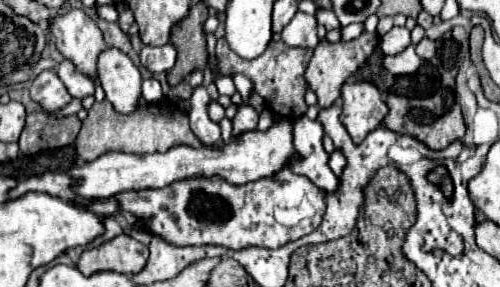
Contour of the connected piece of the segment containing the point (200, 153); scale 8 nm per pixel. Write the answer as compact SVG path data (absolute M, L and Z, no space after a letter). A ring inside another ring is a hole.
M280 118L274 122L266 132L250 130L238 136L232 136L230 142L222 142L216 146L176 146L168 152L160 154L124 154L124 152L110 152L100 156L94 162L86 162L82 168L72 166L70 176L78 182L74 190L84 198L106 198L116 196L128 190L150 190L150 188L166 188L172 182L188 180L188 178L212 178L220 176L226 182L238 186L246 182L254 182L260 178L270 178L282 168L290 166L290 158L298 156L294 148L294 134L292 122Z

